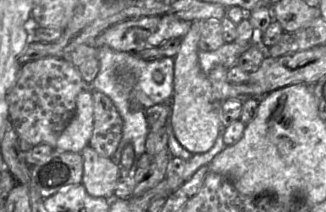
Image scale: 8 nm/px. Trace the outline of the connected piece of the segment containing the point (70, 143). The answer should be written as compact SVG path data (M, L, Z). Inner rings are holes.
M84 88L77 97L76 113L58 138L55 149L78 152L89 144L94 126L92 90Z

